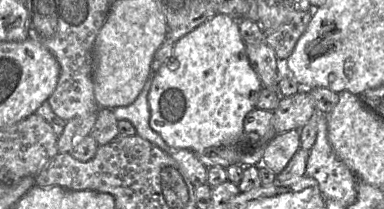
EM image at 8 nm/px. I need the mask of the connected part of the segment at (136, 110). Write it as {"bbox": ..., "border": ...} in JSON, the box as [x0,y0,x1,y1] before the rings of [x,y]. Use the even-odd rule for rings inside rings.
{"bbox":[111,70,179,155],"border":[[[151,70],[142,92],[134,103],[111,110],[118,120],[130,121],[135,126],[138,136],[158,146],[169,155],[172,155],[177,152],[179,148],[169,146],[150,126],[150,106],[148,96],[155,76],[156,74]]]}

